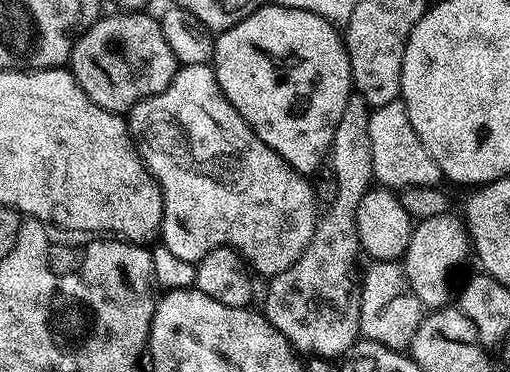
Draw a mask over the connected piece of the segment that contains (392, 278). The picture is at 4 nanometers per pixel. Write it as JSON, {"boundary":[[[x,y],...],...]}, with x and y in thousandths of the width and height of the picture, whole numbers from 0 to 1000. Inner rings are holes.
{"boundary":[[[731,702],[725,715],[716,747],[712,734],[704,755],[708,906],[761,938],[800,941],[806,911],[814,911],[814,890],[822,890],[822,868],[829,849],[822,793],[806,782],[806,761],[794,745],[792,710],[775,702]]]}

